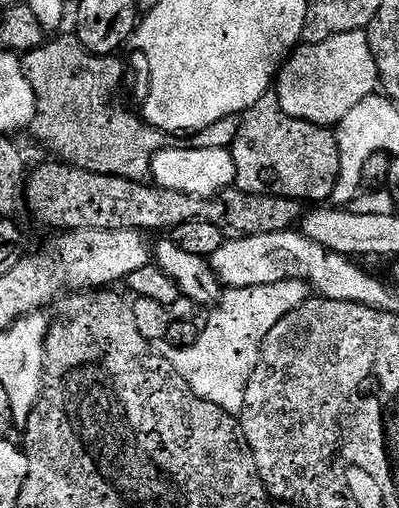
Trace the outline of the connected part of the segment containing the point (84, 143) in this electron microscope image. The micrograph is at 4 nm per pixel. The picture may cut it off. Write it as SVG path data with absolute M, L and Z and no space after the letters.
M76 35L49 41L36 49L31 49L22 57L22 66L28 75L28 83L32 83L32 91L36 95L36 115L32 133L58 156L55 158L61 158L67 165L75 165L78 169L87 169L100 175L145 182L151 172L151 158L167 148L172 137L164 130L157 129L155 125L150 125L137 112L129 113L114 102L114 96L122 85L122 76L126 73L121 56L101 57L89 53Z

